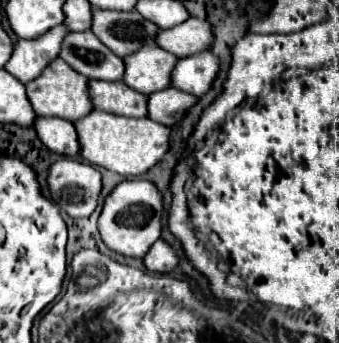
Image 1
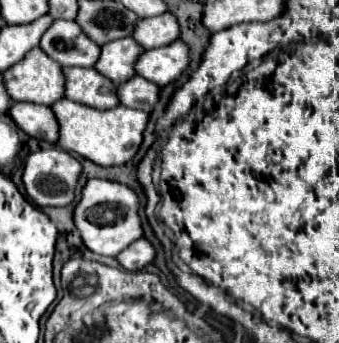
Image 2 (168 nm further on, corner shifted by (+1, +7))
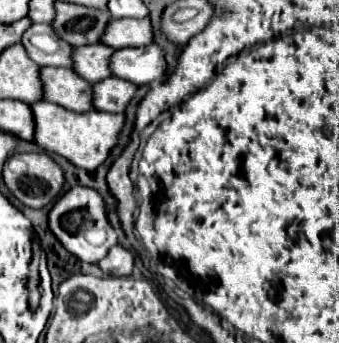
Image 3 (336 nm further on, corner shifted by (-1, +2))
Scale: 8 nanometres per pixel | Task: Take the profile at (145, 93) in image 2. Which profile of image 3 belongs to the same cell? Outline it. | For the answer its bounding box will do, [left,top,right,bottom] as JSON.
[93,78,137,112]

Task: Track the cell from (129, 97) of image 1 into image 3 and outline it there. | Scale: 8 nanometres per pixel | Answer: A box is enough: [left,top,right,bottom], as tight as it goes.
[43,68,93,112]

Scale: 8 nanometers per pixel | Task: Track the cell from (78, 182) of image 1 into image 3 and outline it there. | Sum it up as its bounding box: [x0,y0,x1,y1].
[3,154,65,208]

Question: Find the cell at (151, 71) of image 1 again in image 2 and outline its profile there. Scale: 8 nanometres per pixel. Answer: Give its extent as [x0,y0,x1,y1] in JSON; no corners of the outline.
[95,37,141,85]

